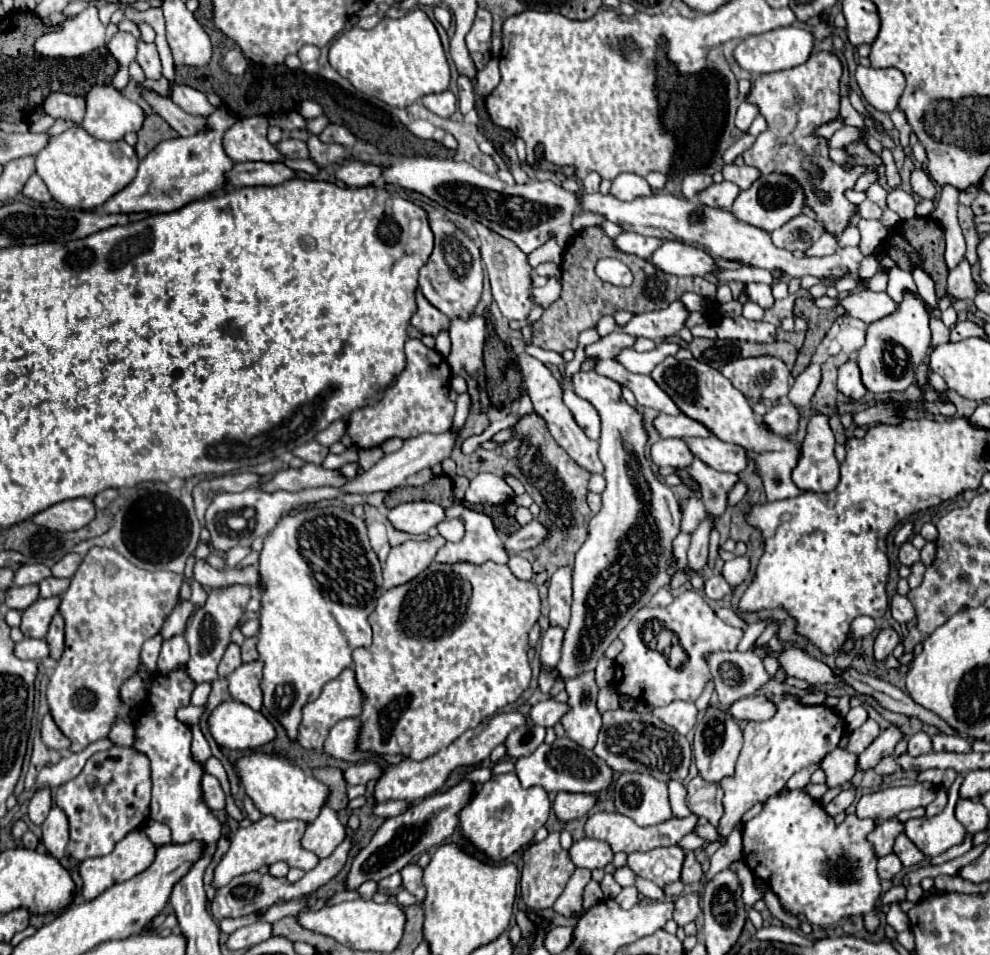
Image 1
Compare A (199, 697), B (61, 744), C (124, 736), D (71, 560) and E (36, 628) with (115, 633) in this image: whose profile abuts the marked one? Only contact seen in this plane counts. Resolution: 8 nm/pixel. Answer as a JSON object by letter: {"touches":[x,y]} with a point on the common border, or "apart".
{"A":"apart","B":{"touches":[60,730]},"C":{"touches":[115,720]},"D":{"touches":[77,568]},"E":{"touches":[59,603]}}

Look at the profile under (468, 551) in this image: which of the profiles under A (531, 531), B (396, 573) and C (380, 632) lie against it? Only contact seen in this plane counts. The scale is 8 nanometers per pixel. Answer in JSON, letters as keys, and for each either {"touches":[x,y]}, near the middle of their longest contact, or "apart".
{"A":{"touches":[505,547]},"B":{"touches":[437,550]},"C":{"touches":[471,562]}}

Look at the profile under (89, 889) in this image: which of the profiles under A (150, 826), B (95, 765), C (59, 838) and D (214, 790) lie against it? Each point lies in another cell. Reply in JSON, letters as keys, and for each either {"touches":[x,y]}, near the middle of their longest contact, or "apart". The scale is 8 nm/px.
{"A":{"touches":[149,838]},"B":{"touches":[113,847]},"C":"apart","D":"apart"}

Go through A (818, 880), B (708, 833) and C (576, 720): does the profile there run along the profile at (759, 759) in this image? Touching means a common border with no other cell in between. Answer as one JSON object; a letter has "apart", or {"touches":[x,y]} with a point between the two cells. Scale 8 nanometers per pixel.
{"A":{"touches":[771,795]},"B":{"touches":[721,833]},"C":"apart"}

